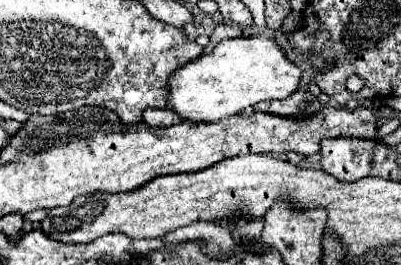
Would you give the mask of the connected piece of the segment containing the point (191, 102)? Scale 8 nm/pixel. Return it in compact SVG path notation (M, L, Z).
M264 35L236 37L218 43L210 55L182 65L170 77L168 107L190 121L218 121L238 115L258 101L286 99L298 91L302 69L294 65L272 39Z

